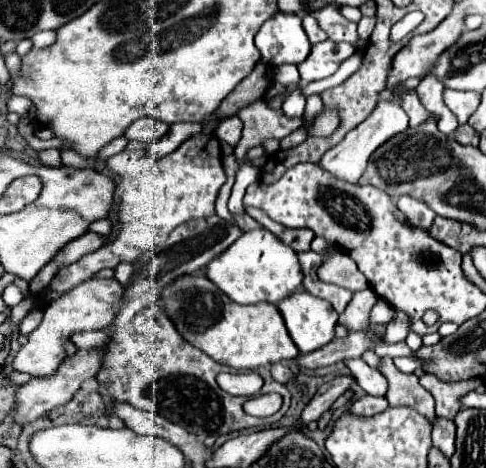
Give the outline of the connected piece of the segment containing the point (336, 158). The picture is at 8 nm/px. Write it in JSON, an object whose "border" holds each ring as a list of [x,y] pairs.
{"border":[[[379,102],[379,106],[373,110],[373,114],[361,122],[357,128],[353,128],[337,146],[333,146],[331,150],[327,150],[321,160],[317,162],[325,172],[329,172],[331,176],[335,176],[337,180],[343,182],[353,182],[357,184],[359,178],[363,176],[367,162],[371,158],[371,154],[389,138],[393,138],[395,134],[401,134],[409,128],[409,118],[407,114],[399,108],[399,102]]]}

